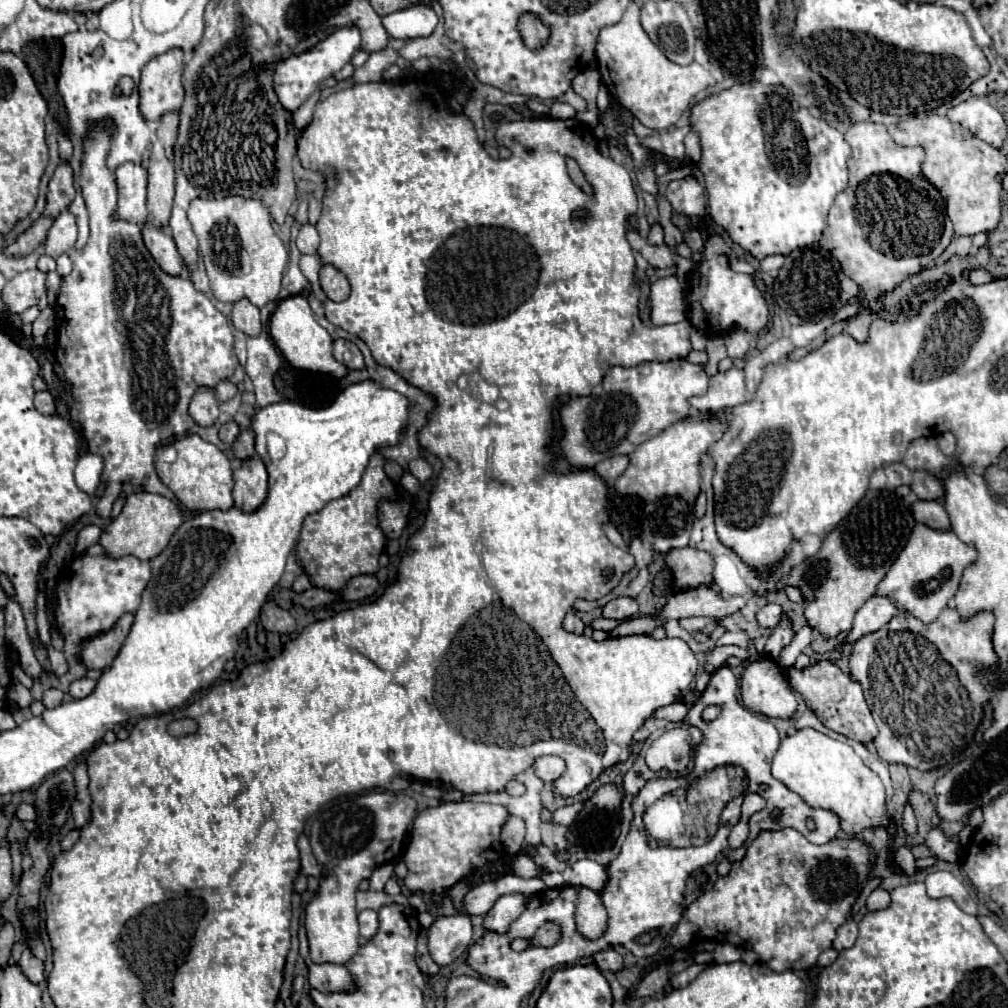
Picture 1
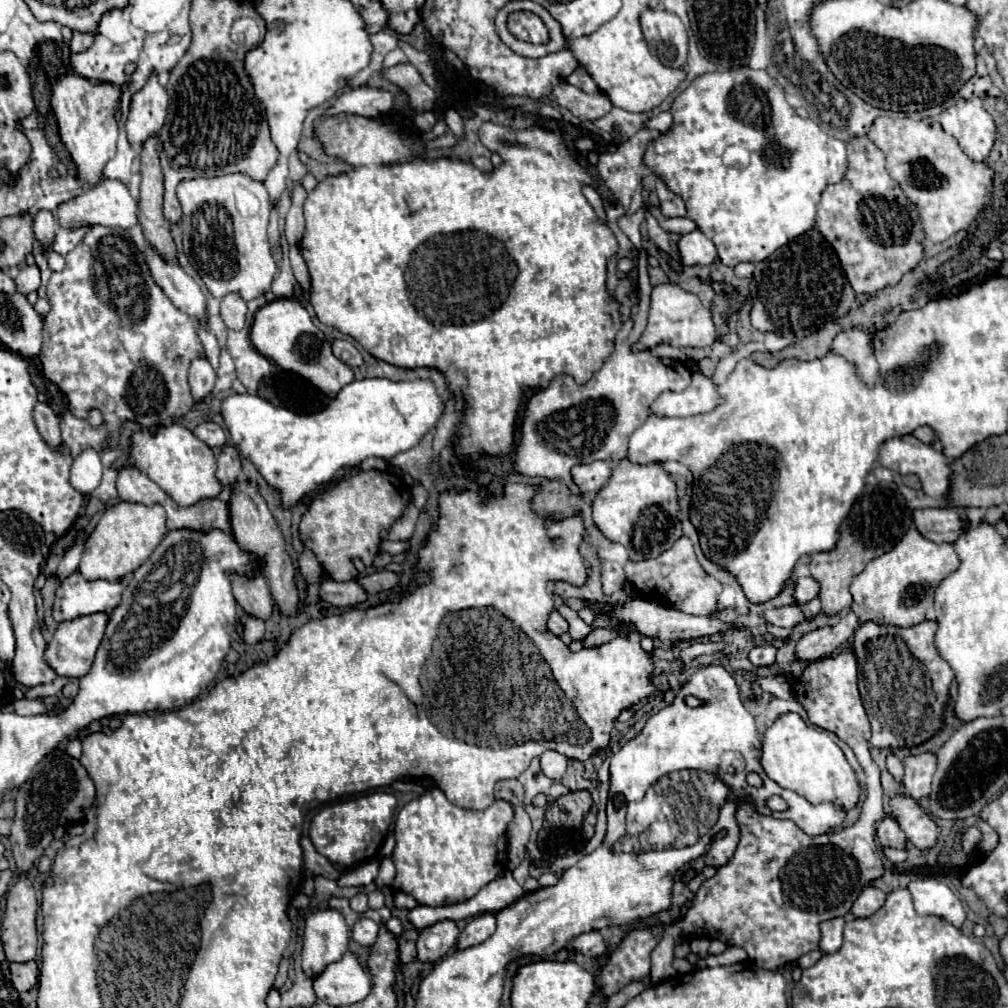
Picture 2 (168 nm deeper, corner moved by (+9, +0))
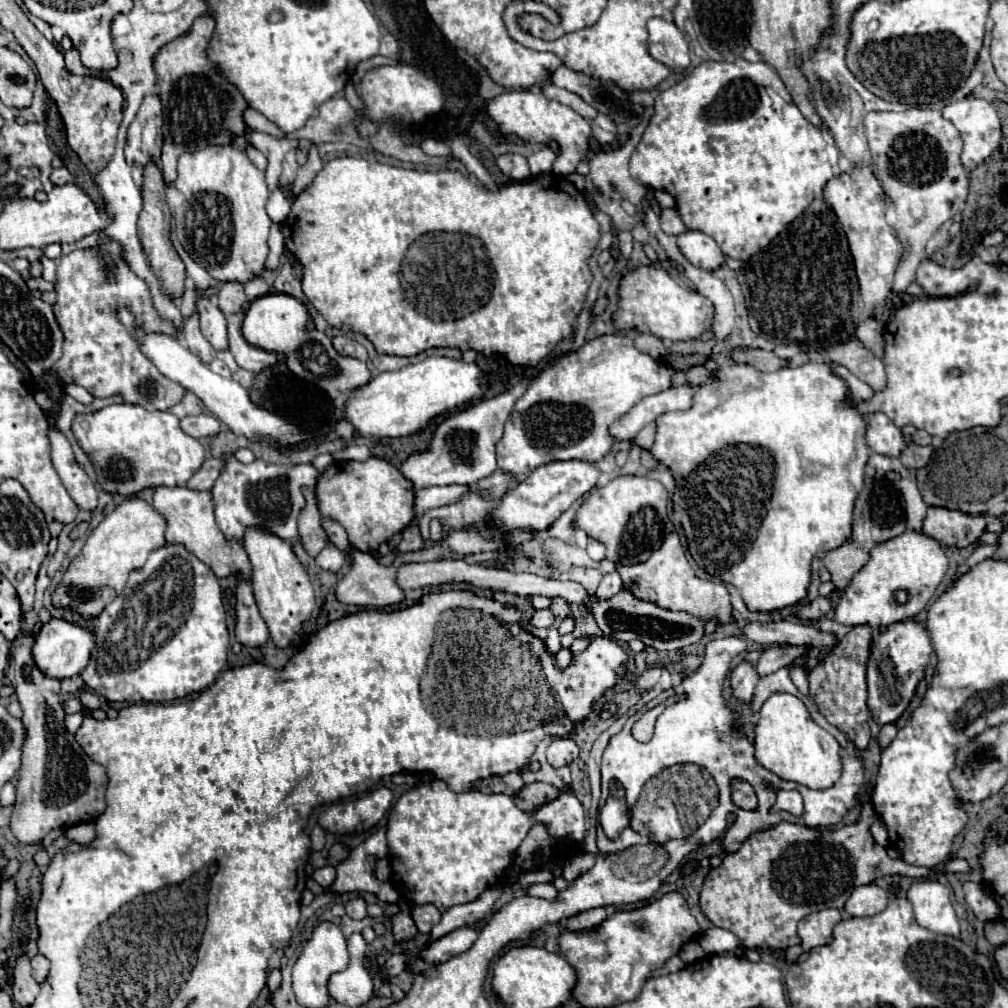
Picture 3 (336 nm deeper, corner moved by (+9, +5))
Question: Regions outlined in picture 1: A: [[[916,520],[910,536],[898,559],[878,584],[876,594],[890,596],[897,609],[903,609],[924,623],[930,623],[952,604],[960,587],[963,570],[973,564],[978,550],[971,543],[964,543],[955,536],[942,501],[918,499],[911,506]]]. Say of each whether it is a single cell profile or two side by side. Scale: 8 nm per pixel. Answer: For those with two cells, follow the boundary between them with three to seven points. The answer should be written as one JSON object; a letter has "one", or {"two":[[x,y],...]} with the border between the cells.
{"A":{"two":[[917,523],[925,523],[935,529],[950,529]]}}

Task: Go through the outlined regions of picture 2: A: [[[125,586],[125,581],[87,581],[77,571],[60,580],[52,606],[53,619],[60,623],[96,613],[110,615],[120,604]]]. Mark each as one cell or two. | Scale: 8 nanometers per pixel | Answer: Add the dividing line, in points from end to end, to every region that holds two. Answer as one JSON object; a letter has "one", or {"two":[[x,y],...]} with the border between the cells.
{"A":"one"}

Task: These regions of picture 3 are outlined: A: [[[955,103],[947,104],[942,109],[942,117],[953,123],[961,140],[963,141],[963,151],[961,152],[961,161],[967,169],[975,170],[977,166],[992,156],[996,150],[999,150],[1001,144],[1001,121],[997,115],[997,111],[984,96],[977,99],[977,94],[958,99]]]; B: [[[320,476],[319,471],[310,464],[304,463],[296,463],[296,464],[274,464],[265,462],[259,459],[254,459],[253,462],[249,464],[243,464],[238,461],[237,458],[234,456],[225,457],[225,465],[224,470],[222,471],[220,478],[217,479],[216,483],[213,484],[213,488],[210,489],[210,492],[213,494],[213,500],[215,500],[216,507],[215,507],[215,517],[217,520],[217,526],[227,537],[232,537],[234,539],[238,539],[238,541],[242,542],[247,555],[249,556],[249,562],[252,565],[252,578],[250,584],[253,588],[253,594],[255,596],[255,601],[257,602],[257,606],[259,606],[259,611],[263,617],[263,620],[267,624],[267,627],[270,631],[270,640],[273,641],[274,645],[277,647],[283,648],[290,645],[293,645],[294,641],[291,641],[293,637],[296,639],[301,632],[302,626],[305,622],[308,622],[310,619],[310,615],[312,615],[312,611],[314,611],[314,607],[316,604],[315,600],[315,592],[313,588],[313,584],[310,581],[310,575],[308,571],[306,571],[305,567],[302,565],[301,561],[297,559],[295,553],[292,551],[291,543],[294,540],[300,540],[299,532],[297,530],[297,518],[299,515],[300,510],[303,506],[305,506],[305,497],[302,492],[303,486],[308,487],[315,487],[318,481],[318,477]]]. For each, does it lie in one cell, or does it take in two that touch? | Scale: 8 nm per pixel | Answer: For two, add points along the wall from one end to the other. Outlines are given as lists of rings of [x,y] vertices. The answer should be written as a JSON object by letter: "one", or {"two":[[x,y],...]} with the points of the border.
{"A":"one","B":{"two":[[242,541],[243,531],[248,526],[261,525],[290,543]]}}

